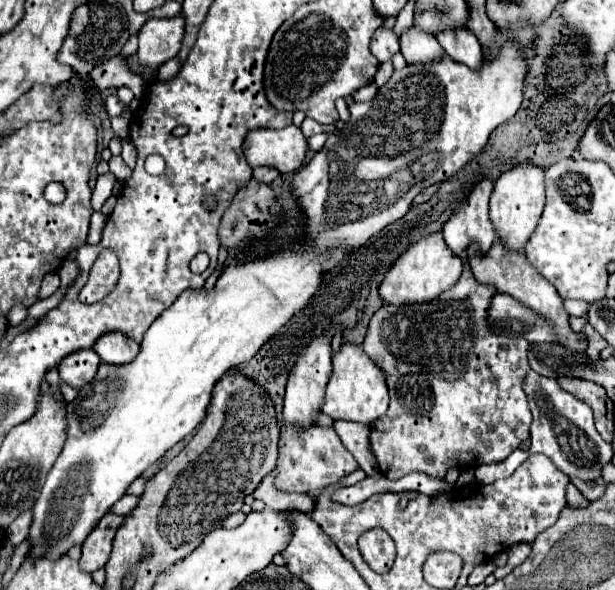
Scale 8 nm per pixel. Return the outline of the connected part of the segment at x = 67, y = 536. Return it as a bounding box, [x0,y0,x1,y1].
[27,41,527,561]

